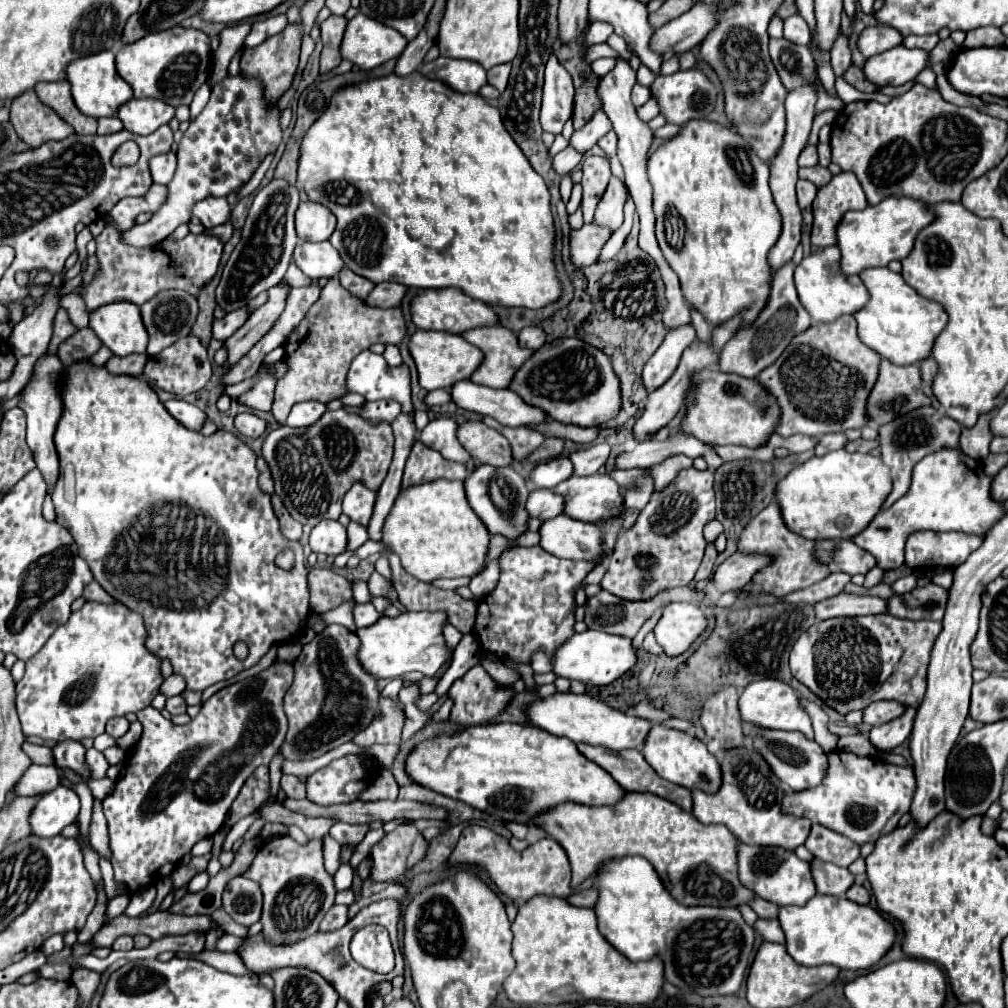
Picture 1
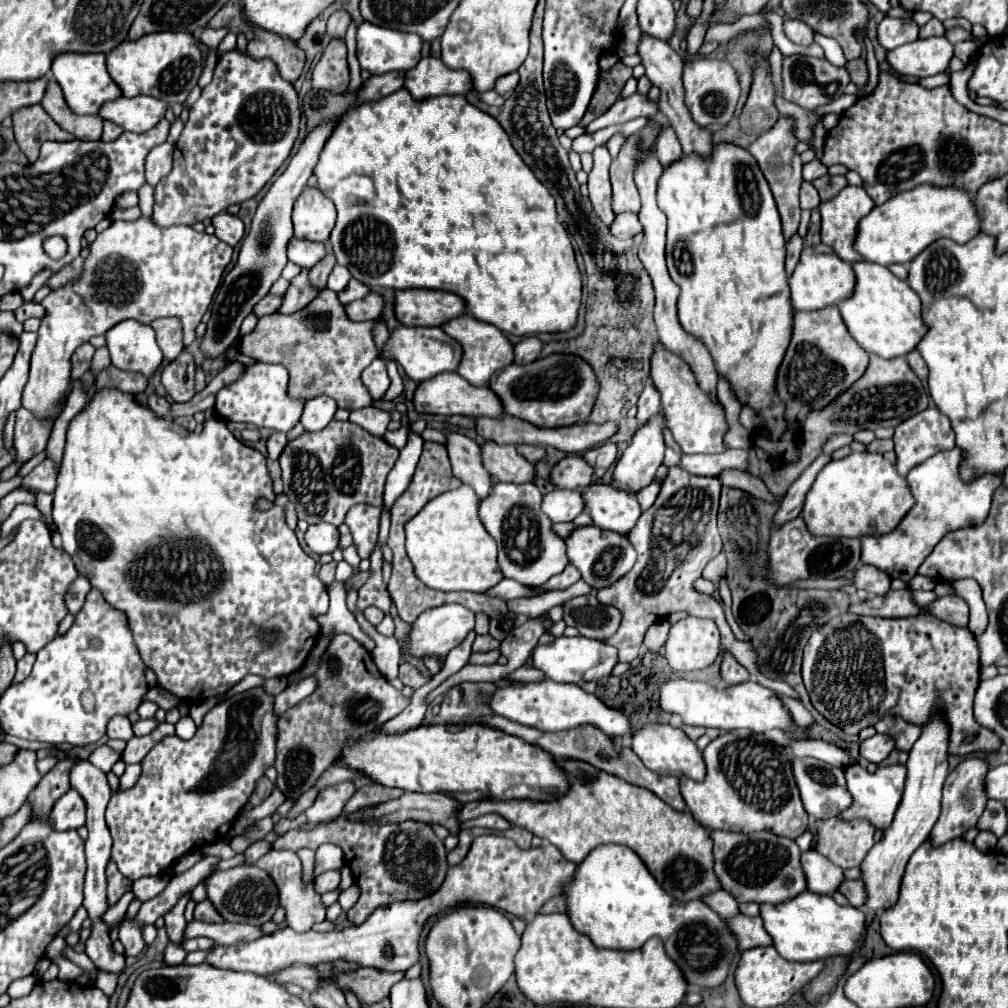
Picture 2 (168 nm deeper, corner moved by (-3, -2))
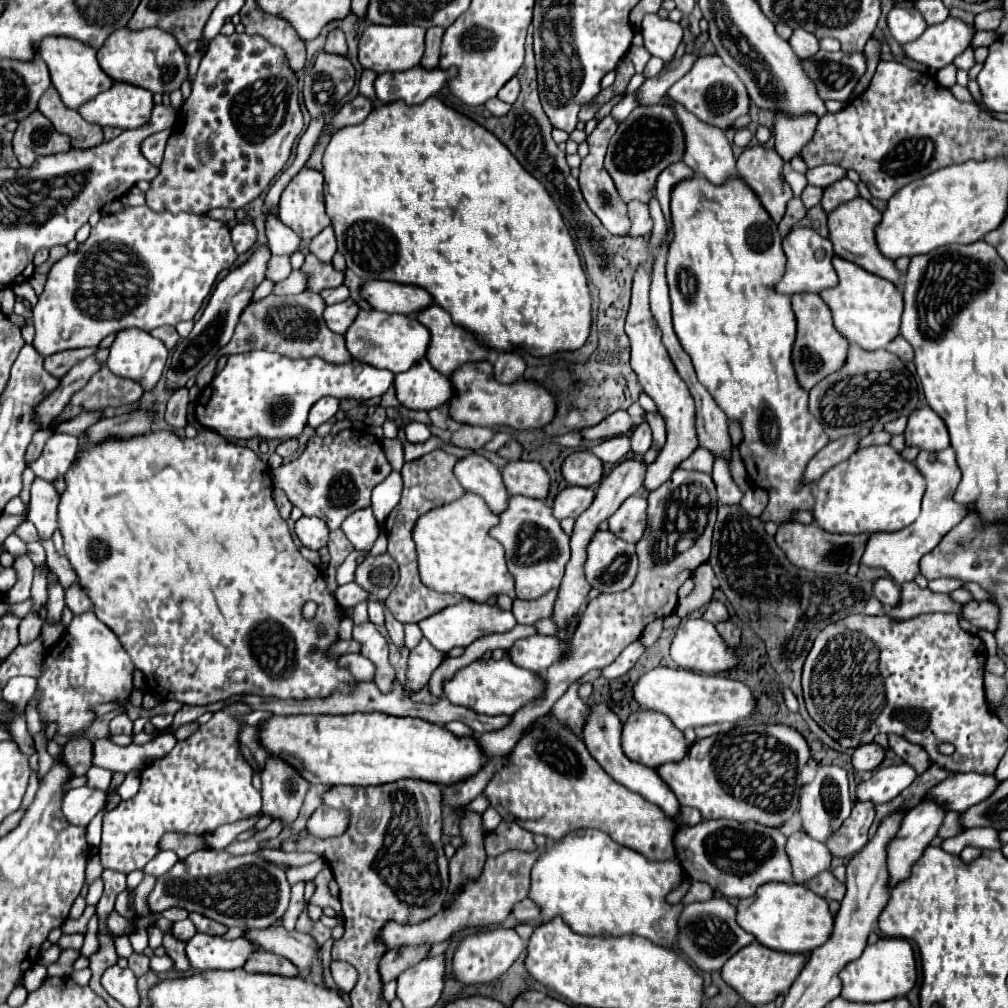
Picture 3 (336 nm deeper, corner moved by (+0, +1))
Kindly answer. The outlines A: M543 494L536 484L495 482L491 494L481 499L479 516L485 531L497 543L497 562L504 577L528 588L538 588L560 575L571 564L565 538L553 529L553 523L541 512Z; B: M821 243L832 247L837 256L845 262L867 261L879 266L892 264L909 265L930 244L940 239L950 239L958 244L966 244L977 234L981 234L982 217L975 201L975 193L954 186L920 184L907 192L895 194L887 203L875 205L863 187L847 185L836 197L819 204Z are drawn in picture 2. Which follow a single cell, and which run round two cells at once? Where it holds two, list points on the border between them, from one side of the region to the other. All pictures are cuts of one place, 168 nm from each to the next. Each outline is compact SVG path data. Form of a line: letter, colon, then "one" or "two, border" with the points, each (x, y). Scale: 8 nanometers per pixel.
A: one
B: two, border (874, 204), (873, 208), (858, 223), (853, 244), (853, 247), (864, 260)

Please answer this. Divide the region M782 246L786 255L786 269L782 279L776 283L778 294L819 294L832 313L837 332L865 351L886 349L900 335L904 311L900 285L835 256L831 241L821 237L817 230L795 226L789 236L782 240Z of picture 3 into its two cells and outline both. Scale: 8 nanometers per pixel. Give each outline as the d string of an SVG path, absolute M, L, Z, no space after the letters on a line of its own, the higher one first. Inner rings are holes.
M795 226L789 236L782 240L783 252L786 255L786 269L781 280L776 283L778 294L792 296L797 293L819 294L825 289L838 285L839 276L833 267L833 245L829 239L821 237L817 230Z
M833 257L833 267L839 276L838 285L819 293L828 305L837 332L850 343L859 345L865 351L886 349L895 337L900 335L904 297L900 285L869 273L847 259Z

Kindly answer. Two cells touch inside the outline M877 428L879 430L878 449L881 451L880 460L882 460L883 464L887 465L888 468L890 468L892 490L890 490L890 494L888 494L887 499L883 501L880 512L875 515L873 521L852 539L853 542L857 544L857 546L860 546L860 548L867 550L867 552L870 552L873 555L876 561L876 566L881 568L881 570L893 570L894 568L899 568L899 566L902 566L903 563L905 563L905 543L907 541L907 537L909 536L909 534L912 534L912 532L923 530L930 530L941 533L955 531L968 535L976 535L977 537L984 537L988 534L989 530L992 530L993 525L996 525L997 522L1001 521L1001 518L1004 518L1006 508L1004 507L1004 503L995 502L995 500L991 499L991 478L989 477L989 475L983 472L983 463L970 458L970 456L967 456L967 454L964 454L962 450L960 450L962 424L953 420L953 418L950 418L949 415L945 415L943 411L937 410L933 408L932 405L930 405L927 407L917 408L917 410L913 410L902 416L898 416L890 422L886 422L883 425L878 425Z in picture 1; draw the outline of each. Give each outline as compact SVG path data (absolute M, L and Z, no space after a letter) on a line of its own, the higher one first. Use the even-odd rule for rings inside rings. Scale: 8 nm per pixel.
M932 405L917 408L917 410L898 416L890 422L878 425L877 428L879 430L878 449L881 451L880 460L890 468L890 477L892 478L892 490L890 490L887 499L883 501L880 511L890 508L894 502L897 502L899 498L907 493L911 486L913 469L919 461L925 459L928 454L934 454L943 449L957 449L957 447L960 447L962 424L950 418L949 415L945 415L943 411L933 408Z
M960 447L928 454L913 469L907 493L890 508L880 511L853 542L870 552L881 570L893 570L905 563L904 548L912 532L958 532L984 537L992 526L1004 518L1004 503L995 502L990 495L991 478L983 472L983 463L964 454Z

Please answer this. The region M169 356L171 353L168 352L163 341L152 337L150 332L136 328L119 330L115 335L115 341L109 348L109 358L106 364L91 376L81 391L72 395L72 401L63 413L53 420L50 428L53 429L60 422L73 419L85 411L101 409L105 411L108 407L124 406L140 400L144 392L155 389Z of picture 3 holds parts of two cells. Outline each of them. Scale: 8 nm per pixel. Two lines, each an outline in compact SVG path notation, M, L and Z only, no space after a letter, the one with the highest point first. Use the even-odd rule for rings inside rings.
M127 328L116 333L115 341L109 348L106 366L114 375L134 379L138 384L141 384L143 392L148 392L155 389L155 385L161 379L169 356L171 356L171 353L168 352L163 341L152 337L150 332Z
M106 364L94 373L89 382L81 391L72 395L72 401L66 406L65 411L51 423L53 429L60 422L73 419L77 415L90 410L103 410L108 407L133 404L143 395L141 384L134 379L114 375Z

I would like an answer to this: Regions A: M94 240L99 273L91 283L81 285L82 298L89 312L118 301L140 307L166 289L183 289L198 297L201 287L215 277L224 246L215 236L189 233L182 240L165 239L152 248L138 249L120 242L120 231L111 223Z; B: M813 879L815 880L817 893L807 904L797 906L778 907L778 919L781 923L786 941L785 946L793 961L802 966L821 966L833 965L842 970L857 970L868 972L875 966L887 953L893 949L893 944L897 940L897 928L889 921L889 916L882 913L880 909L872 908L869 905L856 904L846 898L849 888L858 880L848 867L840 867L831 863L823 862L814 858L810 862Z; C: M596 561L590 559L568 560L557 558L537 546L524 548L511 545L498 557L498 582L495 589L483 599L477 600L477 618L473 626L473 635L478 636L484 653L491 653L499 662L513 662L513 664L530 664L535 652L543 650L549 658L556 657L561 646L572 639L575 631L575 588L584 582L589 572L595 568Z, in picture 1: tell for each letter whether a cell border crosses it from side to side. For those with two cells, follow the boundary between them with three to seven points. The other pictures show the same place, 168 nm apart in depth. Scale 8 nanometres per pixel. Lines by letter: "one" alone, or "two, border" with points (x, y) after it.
A: one
B: two, border (818, 893), (832, 895), (845, 897)
C: one

